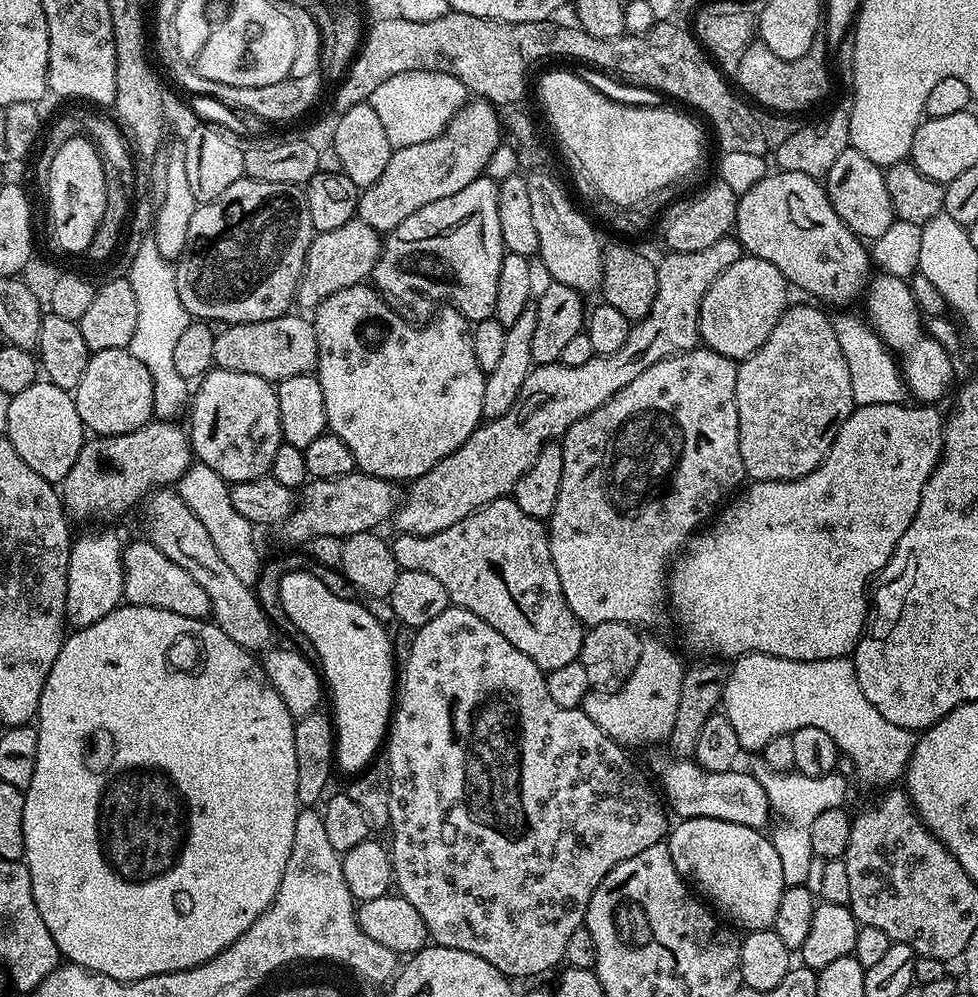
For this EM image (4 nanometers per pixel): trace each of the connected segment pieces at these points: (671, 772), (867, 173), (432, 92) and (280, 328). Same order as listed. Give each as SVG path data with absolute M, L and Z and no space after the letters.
M677 757L668 759L660 772L664 788L664 798L681 819L690 817L714 818L716 821L732 822L734 825L750 826L763 829L771 821L772 811L769 798L762 784L753 773L742 772L740 768L730 771L707 771L690 758Z
M849 146L830 166L826 177L828 197L842 222L851 232L865 242L873 242L882 238L896 219L892 209L890 193L886 191L885 169L881 165L870 162L866 154Z
M407 72L386 78L382 86L372 88L370 101L390 138L393 149L426 142L444 132L454 114L466 103L466 89L458 78L441 72Z
M289 314L270 318L266 322L246 322L230 324L227 331L214 338L214 365L226 370L234 370L238 374L254 374L263 380L279 382L295 376L307 376L315 373L318 362L318 338L311 319L303 320L300 316Z

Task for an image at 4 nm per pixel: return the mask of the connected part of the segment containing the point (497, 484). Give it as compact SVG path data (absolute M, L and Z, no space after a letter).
M729 234L704 250L669 251L665 255L656 264L658 294L654 294L654 306L650 306L646 318L632 324L626 343L609 356L592 356L590 362L582 362L582 366L557 362L533 367L526 382L522 382L522 390L518 390L518 398L514 398L514 406L510 406L506 414L496 420L484 420L454 454L446 454L434 470L407 485L408 493L405 496L403 493L394 513L397 533L438 534L490 502L511 497L516 483L534 466L545 444L559 441L574 422L610 402L610 398L614 398L622 386L630 386L642 370L650 370L650 366L680 352L689 352L701 343L702 298L706 290L714 286L718 274L740 260L740 242Z

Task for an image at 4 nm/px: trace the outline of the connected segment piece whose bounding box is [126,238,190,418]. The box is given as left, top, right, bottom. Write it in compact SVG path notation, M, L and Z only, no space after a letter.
M150 238L144 240L134 254L126 279L134 286L134 295L138 298L138 323L134 329L134 338L128 351L150 370L150 378L154 382L154 413L160 418L176 418L180 411L185 411L190 398L189 381L178 374L174 366L174 349L182 330L190 322L186 306L182 306L182 298L178 294L176 269L171 261L158 254L158 242Z

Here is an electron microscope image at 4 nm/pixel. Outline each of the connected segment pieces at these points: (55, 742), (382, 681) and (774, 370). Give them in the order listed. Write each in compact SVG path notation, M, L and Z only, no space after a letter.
M125 603L114 609L106 618L98 618L94 626L75 629L65 639L62 650L58 650L58 658L54 658L54 666L50 666L50 674L46 678L46 686L40 695L40 711L38 713L38 762L34 766L34 778L30 778L30 786L24 794L24 813L22 826L24 827L24 858L23 863L28 866L34 902L38 906L38 914L42 914L42 922L46 922L46 930L50 930L50 938L58 946L61 957L67 963L77 964L91 972L106 974L115 980L141 980L158 974L171 972L188 972L199 964L204 964L210 958L222 954L226 946L230 946L272 904L272 899L278 894L278 886L282 882L282 874L286 870L286 862L290 862L290 850L294 846L294 822L298 805L296 791L298 790L298 758L294 758L294 719L286 703L279 697L277 690L268 681L263 665L249 649L238 646L211 619L195 620L186 618L182 614L174 614L170 610L158 610L154 606L138 606Z
M311 570L306 572L287 572L280 577L280 593L282 594L282 610L286 610L286 618L306 634L310 642L315 659L318 661L319 671L322 673L323 683L326 685L327 695L332 695L334 715L334 760L347 774L363 772L369 764L377 759L376 751L381 751L386 740L386 733L390 728L390 721L394 711L394 689L398 684L398 668L392 654L392 641L389 629L380 625L380 620L368 608L363 608L356 598L347 600L338 598L338 594L330 594L326 585L318 578L314 578Z
M796 304L785 308L778 326L770 330L770 338L762 342L762 346L754 354L750 354L744 360L739 361L736 370L736 405L738 406L738 450L744 459L744 471L749 481L758 480L797 480L806 474L813 472L822 461L828 457L830 446L846 418L850 418L854 403L851 394L850 371L846 358L842 354L842 348L838 344L838 334L835 332L833 317L823 312L823 307L812 304Z

